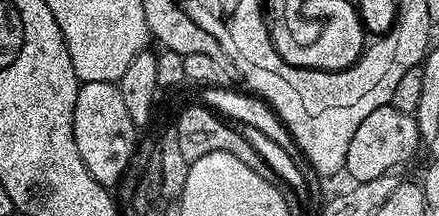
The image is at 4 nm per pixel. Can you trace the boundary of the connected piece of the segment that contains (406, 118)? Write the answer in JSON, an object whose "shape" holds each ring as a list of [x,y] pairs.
{"shape":[[[390,104],[381,106],[373,110],[373,114],[369,114],[369,118],[365,118],[365,122],[361,122],[361,126],[357,126],[356,132],[353,133],[347,151],[346,175],[351,175],[350,179],[354,183],[364,184],[373,178],[394,173],[395,167],[405,163],[420,144],[417,122],[412,113],[392,108]]]}

